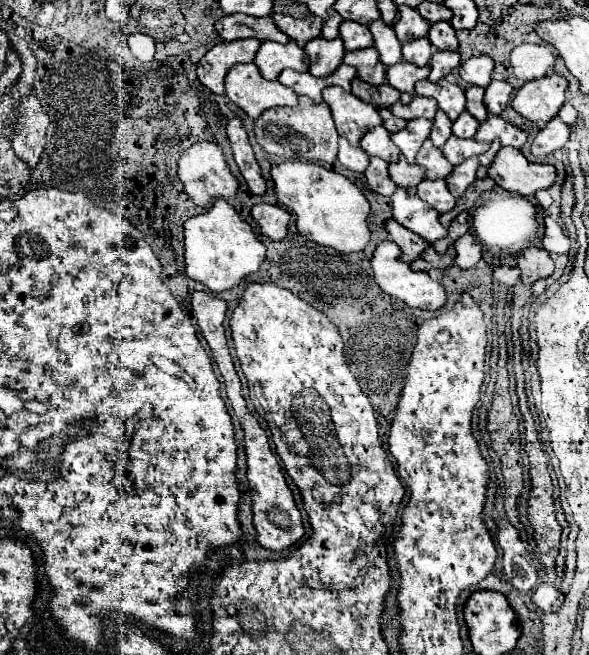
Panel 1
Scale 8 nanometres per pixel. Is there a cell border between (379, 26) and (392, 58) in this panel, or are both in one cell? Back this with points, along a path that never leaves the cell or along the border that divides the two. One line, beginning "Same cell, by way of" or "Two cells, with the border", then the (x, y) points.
Same cell, by way of (392, 42)

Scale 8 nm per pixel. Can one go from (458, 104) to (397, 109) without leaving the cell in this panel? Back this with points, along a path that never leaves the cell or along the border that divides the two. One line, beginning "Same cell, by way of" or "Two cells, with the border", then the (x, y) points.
Two cells, with the border (415, 93), (418, 93), (420, 96), (433, 98), (434, 100), (436, 100), (439, 109)

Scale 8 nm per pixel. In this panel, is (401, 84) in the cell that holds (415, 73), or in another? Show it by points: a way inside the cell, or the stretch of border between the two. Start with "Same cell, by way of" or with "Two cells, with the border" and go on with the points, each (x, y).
Same cell, by way of (408, 81)

